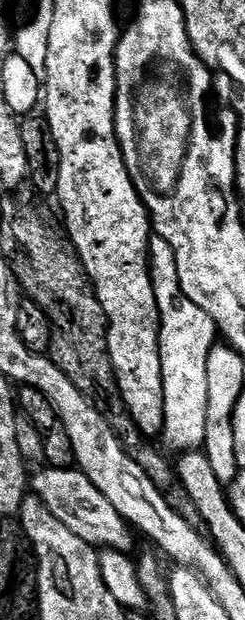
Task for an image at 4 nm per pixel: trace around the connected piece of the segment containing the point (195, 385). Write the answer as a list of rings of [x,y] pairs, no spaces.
[[[158,235],[152,236],[151,282],[159,308],[159,350],[163,372],[163,420],[162,436],[178,451],[195,451],[205,439],[205,407],[209,399],[209,386],[205,371],[209,367],[209,351],[217,343],[215,321],[193,299],[181,291],[181,279],[177,279],[177,259],[173,247]]]

